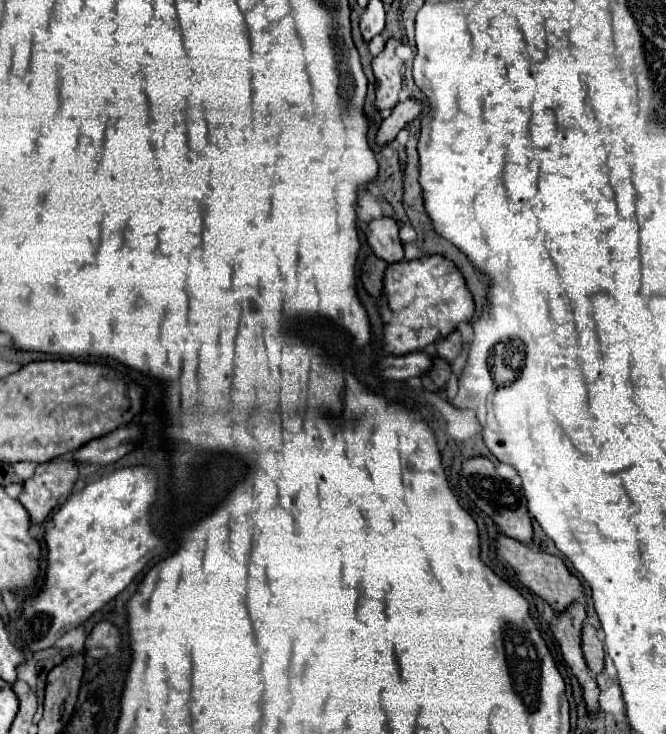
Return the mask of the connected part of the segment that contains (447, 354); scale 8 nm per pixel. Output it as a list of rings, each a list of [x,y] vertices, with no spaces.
[[[453,332],[447,338],[441,338],[441,342],[437,344],[437,354],[447,362],[455,360],[461,354],[461,350],[463,350],[463,340],[459,332]]]

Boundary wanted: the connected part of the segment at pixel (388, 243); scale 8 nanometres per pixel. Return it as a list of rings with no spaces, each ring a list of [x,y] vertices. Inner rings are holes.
[[[379,218],[379,220],[369,222],[367,242],[369,242],[373,254],[389,264],[405,260],[403,244],[399,238],[399,226],[391,218]]]

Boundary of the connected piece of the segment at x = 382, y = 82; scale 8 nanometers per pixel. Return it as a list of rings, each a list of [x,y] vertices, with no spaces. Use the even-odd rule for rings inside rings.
[[[389,38],[383,52],[373,58],[373,74],[377,78],[377,110],[391,110],[399,102],[399,90],[403,86],[403,60],[395,54],[399,40]]]

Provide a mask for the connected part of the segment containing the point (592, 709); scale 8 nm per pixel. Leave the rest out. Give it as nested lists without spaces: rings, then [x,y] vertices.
[[[575,602],[573,606],[569,606],[569,610],[559,614],[557,624],[553,626],[553,634],[561,646],[565,662],[569,664],[569,668],[573,670],[573,674],[577,676],[577,680],[583,688],[583,700],[587,704],[589,718],[597,718],[601,690],[589,672],[589,666],[583,656],[583,646],[581,646],[581,636],[583,636],[581,632],[583,632],[585,616],[587,616],[585,608],[579,602]]]

